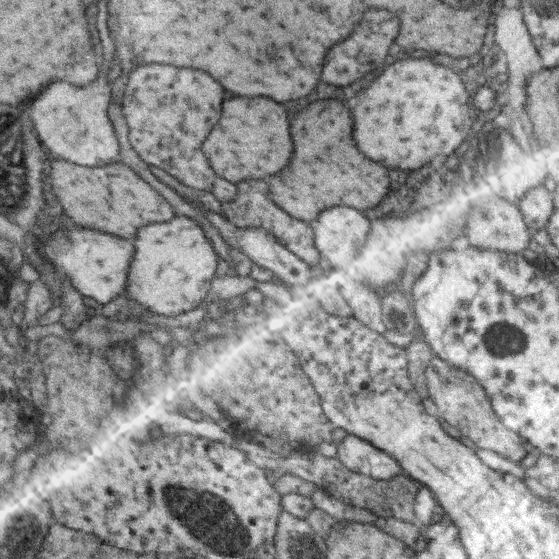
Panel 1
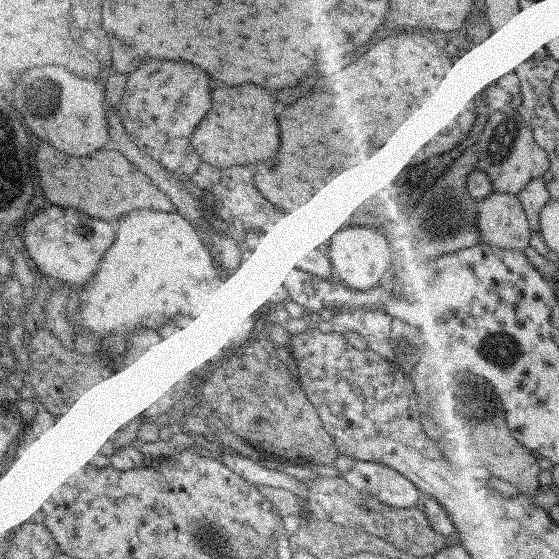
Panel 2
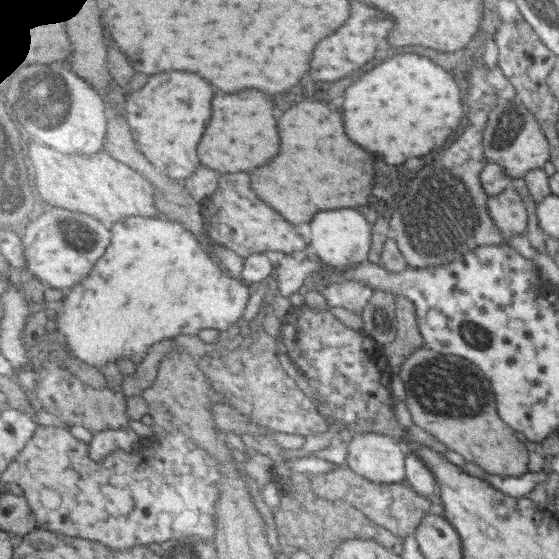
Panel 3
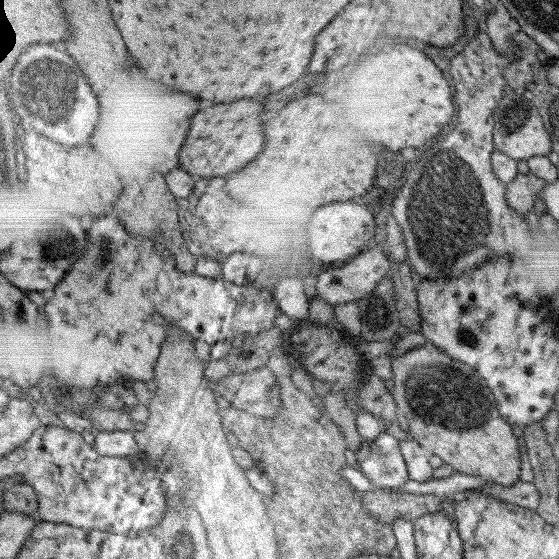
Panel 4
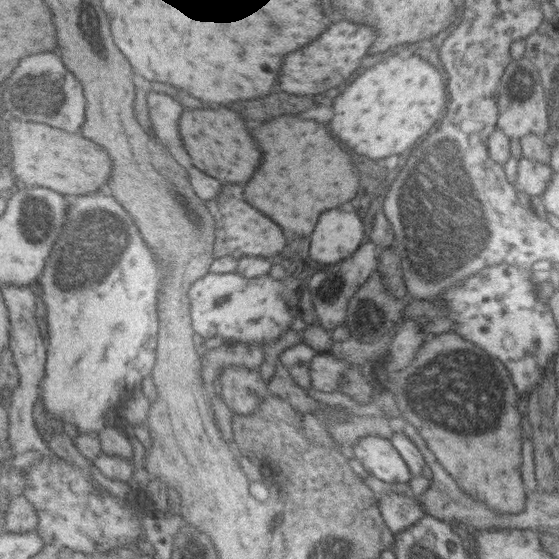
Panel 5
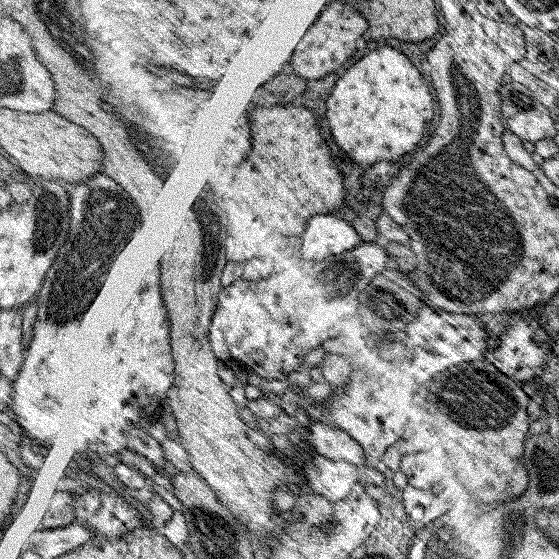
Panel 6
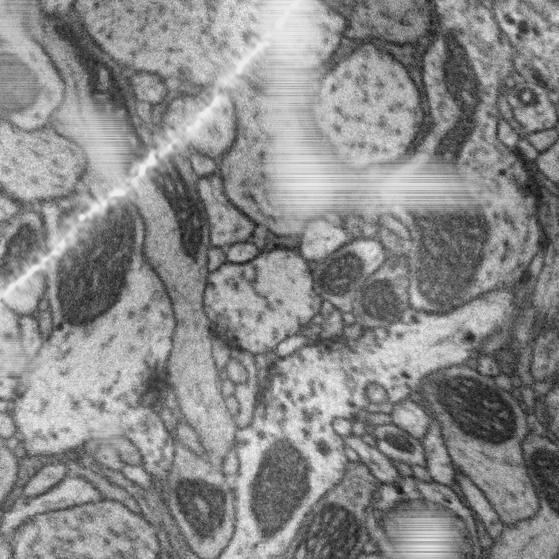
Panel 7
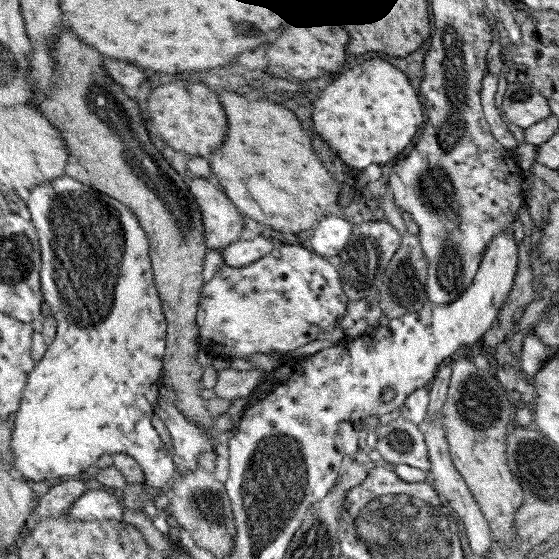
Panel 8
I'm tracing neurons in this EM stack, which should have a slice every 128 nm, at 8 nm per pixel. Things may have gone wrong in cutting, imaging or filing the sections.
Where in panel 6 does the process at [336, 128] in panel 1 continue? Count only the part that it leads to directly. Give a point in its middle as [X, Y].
[291, 175]

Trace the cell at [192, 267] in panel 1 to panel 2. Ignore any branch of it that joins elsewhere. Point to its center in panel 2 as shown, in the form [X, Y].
[159, 269]

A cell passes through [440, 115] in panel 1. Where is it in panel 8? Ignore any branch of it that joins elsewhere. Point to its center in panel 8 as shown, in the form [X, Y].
[372, 118]

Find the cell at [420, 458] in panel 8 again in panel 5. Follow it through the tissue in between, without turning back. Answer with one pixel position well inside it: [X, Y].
[378, 456]

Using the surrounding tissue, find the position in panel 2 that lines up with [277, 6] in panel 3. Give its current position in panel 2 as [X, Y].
[269, 0]

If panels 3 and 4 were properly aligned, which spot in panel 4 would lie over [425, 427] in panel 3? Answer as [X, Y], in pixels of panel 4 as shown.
[423, 431]

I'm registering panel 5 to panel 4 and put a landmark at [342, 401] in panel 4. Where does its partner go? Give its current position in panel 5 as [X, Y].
[334, 408]

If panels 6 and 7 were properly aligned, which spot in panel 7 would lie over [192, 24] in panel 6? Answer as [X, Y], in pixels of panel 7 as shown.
[204, 27]

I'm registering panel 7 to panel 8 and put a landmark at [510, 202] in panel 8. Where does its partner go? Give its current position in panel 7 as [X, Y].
[520, 211]

